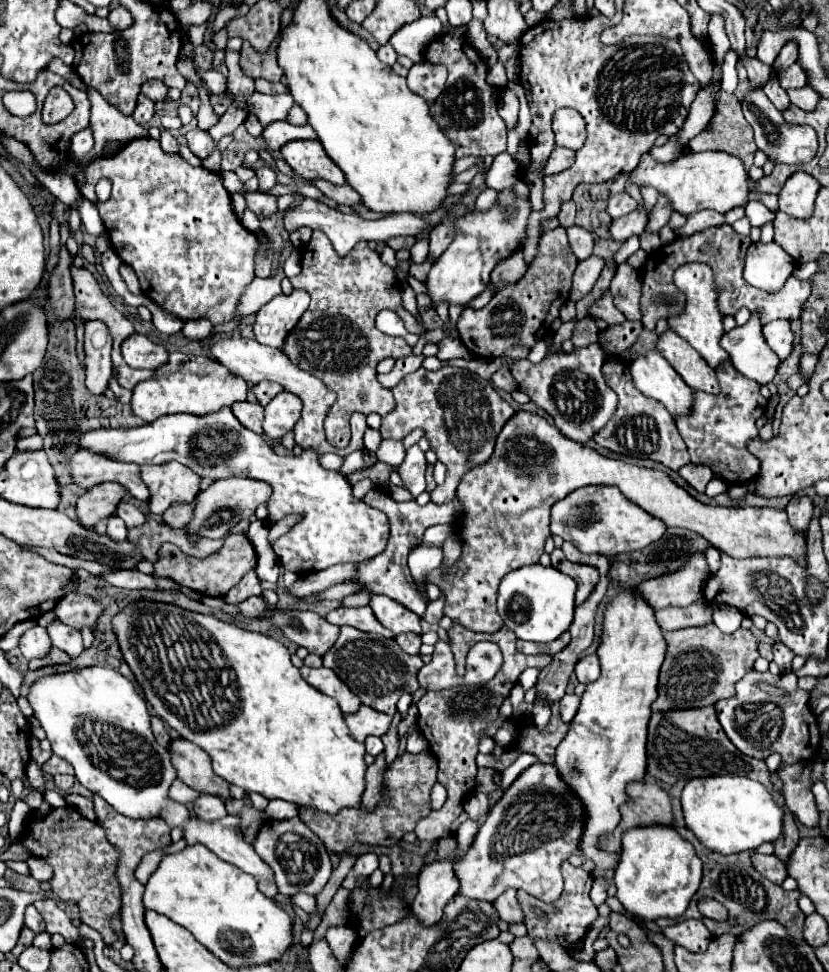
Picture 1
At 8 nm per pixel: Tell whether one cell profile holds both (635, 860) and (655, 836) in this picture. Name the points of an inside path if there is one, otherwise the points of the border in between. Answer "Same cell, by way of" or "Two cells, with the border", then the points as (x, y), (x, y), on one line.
Same cell, by way of (646, 860)

